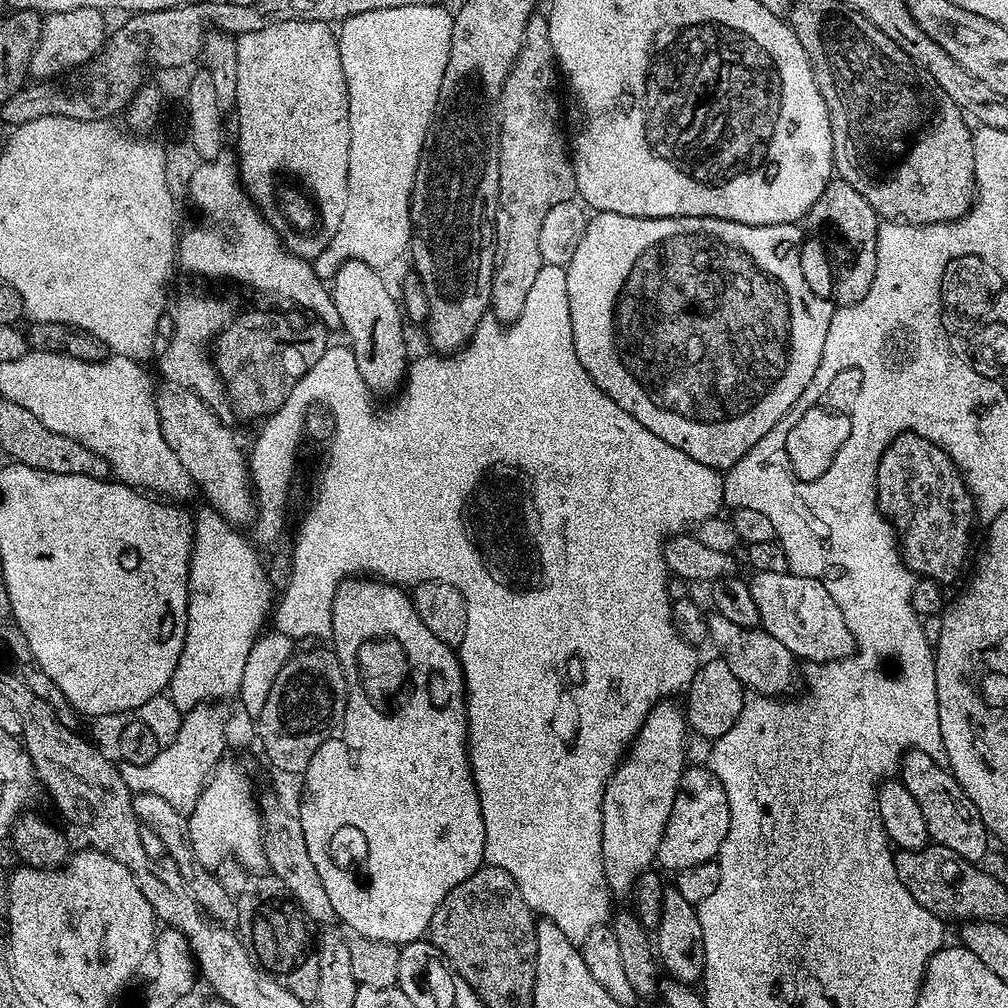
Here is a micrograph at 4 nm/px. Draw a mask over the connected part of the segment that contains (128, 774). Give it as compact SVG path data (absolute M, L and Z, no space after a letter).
M209 702L194 706L183 713L180 725L172 736L172 741L161 747L160 753L149 764L126 764L119 765L122 774L122 782L133 794L145 792L156 794L165 802L170 802L174 810L189 813L194 810L198 798L202 794L204 784L211 776L217 764L226 756L224 742L224 727L228 721L229 709L220 702Z

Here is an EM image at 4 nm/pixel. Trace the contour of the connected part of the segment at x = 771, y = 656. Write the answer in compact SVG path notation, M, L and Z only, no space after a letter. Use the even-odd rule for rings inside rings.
M712 614L708 616L708 635L711 643L716 643L719 659L734 670L734 678L738 678L745 689L761 692L764 696L783 697L784 692L798 676L798 660L792 655L778 638L761 630L759 627L747 628L730 622L730 618ZM797 664L797 668L796 668Z

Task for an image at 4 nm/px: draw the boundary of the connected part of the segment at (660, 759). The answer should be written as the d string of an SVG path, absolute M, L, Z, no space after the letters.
M661 702L650 710L644 719L643 726L632 739L632 743L616 771L608 779L608 785L602 798L602 870L608 883L609 893L613 897L624 896L633 891L641 876L649 871L651 864L657 863L658 846L662 842L662 834L666 830L666 822L670 818L670 810L674 806L676 791L680 788L680 779L686 767L684 761L684 735L690 729L686 723L686 712L676 702Z

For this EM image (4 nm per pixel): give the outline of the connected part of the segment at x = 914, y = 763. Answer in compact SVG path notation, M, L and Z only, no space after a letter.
M913 750L905 752L898 776L906 790L910 790L914 802L918 802L922 818L926 818L929 841L946 846L946 850L954 850L960 860L980 862L988 852L989 830L982 822L982 814L978 814L978 806L966 798L966 790L962 790L947 767L937 757Z

